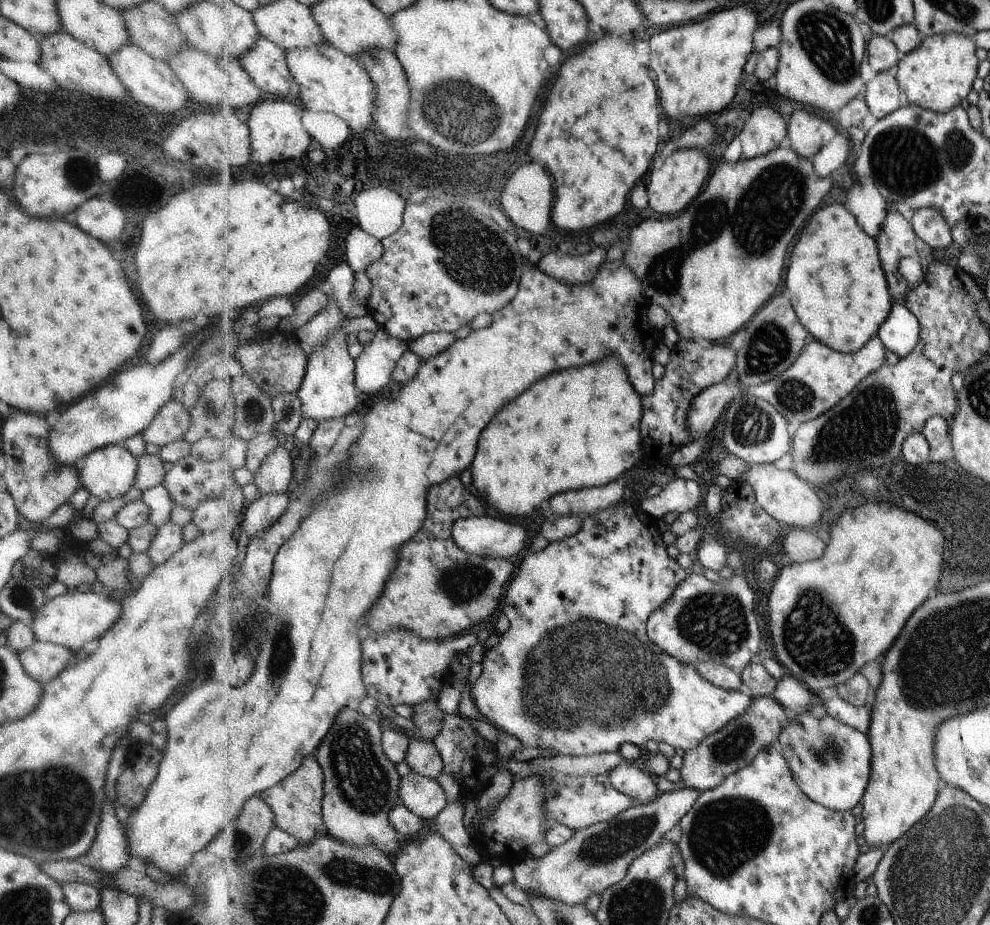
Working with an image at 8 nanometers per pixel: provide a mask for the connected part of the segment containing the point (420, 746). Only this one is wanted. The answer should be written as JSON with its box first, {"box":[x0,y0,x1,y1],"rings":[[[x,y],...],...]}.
{"box":[406,739,445,779],"rings":[[[412,739],[406,761],[413,771],[435,779],[445,771],[445,758],[433,739]]]}

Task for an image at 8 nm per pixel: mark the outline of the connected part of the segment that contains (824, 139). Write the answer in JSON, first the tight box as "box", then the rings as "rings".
{"box":[787,108,836,160],"rings":[[[806,108],[795,110],[791,116],[787,144],[802,158],[811,160],[836,136],[836,128],[828,120],[808,112]]]}

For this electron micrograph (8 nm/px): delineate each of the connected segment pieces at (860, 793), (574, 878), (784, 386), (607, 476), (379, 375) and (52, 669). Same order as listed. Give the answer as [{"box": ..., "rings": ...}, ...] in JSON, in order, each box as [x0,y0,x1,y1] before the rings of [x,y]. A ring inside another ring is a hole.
[{"box":[778,713,872,811],"rings":[[[810,713],[791,718],[778,747],[789,763],[794,782],[814,802],[835,811],[850,810],[863,800],[872,769],[872,743],[862,731],[841,723],[833,716],[818,720]]]},{"box":[514,787,701,905],"rings":[[[688,787],[662,792],[649,803],[626,809],[612,821],[575,830],[567,843],[555,846],[549,854],[537,858],[532,855],[524,857],[514,865],[514,884],[516,888],[522,888],[529,898],[546,895],[569,905],[586,903],[590,896],[602,894],[609,886],[620,883],[633,861],[660,844],[664,834],[680,823],[698,802],[701,793]]]},{"box":[746,336,888,423],"rings":[[[810,336],[798,358],[782,374],[764,384],[748,388],[746,393],[772,404],[788,423],[805,423],[834,408],[843,398],[848,397],[862,380],[884,364],[888,349],[882,346],[880,339],[875,336],[860,350],[843,353]]]},{"box":[472,354,647,516],"rings":[[[609,354],[605,358],[606,361],[596,361],[588,366],[580,366],[580,368],[570,368],[570,370],[560,370],[554,374],[548,374],[546,378],[538,380],[534,386],[530,386],[530,390],[522,392],[522,396],[510,400],[510,404],[506,404],[506,408],[502,408],[496,416],[494,422],[490,422],[490,426],[486,426],[486,430],[482,430],[482,442],[478,442],[478,458],[474,459],[472,466],[472,484],[478,486],[480,492],[486,494],[486,504],[494,504],[500,512],[511,514],[511,516],[528,516],[534,512],[538,506],[546,506],[552,494],[556,496],[556,492],[564,493],[568,490],[591,489],[609,485],[617,480],[622,474],[632,470],[636,466],[644,465],[647,460],[644,458],[644,448],[642,448],[641,422],[643,417],[642,394],[635,389],[629,378],[627,366],[621,361],[618,355]],[[536,422],[540,432],[528,432],[530,424]]]},{"box":[356,328,411,397],"rings":[[[379,328],[372,344],[364,345],[364,354],[356,358],[356,384],[364,396],[370,397],[388,388],[402,357],[411,343]]]},{"box":[19,641,71,685],"rings":[[[36,641],[30,648],[20,651],[19,657],[24,670],[45,685],[68,668],[71,653],[68,647]]]}]

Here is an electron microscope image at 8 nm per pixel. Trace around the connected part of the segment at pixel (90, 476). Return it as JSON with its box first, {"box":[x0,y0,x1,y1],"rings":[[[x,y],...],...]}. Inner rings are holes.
{"box":[79,443,137,501],"rings":[[[114,443],[87,454],[79,473],[82,487],[101,501],[109,501],[132,488],[137,458],[121,443]]]}

